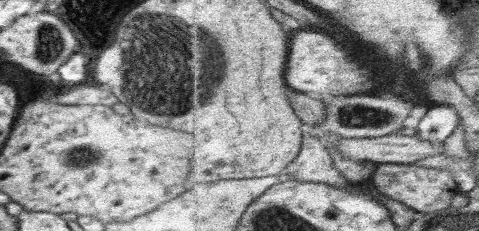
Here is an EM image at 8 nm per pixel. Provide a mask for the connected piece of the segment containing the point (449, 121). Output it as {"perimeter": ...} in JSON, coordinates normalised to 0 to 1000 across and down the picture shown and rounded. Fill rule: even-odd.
{"perimeter":[[[916,455],[896,476],[875,532],[871,589],[908,623],[929,619],[952,580],[962,537],[962,494],[944,455]]]}

